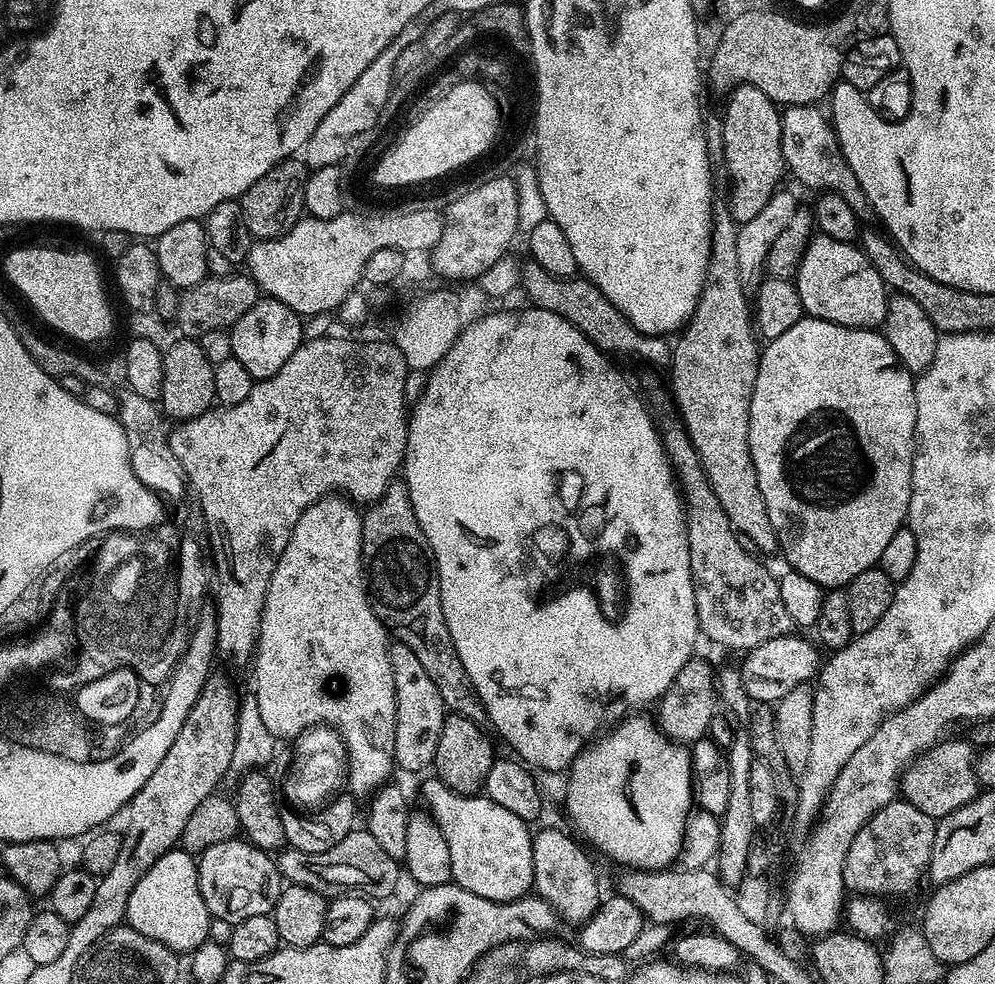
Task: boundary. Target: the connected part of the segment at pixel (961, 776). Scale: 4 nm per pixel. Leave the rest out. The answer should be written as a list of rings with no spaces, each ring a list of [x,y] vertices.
[[[945,739],[935,748],[920,753],[900,777],[899,795],[909,804],[918,806],[922,814],[933,818],[949,816],[954,810],[969,804],[978,795],[978,777],[974,763],[974,748],[967,739]]]

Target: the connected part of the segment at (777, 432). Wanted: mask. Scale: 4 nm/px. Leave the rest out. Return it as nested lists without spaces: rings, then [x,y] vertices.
[[[805,318],[790,326],[786,334],[763,345],[758,378],[754,382],[750,402],[750,454],[758,474],[758,486],[762,490],[762,498],[766,498],[766,514],[770,514],[770,526],[774,526],[779,551],[784,551],[788,559],[787,567],[793,572],[806,574],[806,578],[818,582],[825,590],[843,589],[851,580],[858,578],[862,570],[877,567],[890,538],[905,527],[912,493],[912,463],[916,457],[915,389],[913,373],[900,364],[884,335],[870,328],[847,328],[834,322]]]

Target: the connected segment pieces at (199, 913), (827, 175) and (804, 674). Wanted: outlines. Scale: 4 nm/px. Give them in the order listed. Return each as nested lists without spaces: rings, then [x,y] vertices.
[[[180,846],[162,854],[162,858],[142,874],[130,894],[127,927],[138,930],[138,934],[146,934],[146,938],[162,942],[177,954],[191,954],[207,941],[210,917],[198,886],[197,863],[197,857]]]
[[[789,104],[781,111],[782,154],[790,176],[808,188],[816,188],[820,192],[837,192],[846,198],[856,215],[864,218],[870,209],[866,194],[860,188],[858,178],[854,178],[854,170],[850,170],[850,162],[840,149],[836,131],[832,128],[829,117],[819,112],[819,107],[811,104]]]
[[[799,635],[770,638],[770,642],[762,642],[745,655],[748,657],[744,664],[739,665],[739,670],[749,701],[761,700],[769,706],[775,705],[799,684],[808,684],[819,673],[822,667],[821,649],[811,639],[803,640]]]

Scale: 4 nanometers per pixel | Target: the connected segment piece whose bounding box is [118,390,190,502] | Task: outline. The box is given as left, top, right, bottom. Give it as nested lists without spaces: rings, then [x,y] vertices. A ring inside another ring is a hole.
[[[130,390],[121,391],[119,398],[118,419],[128,439],[130,466],[134,470],[138,482],[142,482],[142,486],[146,486],[165,501],[182,499],[184,491],[187,493],[190,485],[184,479],[182,462],[178,462],[174,450],[170,450],[168,432],[166,427],[164,428],[166,420],[161,409],[153,401],[142,398],[142,394],[134,394]]]

